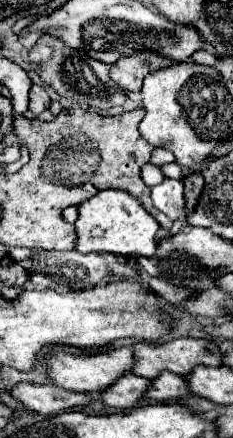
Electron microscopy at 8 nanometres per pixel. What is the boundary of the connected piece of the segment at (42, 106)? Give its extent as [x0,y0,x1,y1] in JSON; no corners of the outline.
[28,85,50,117]

